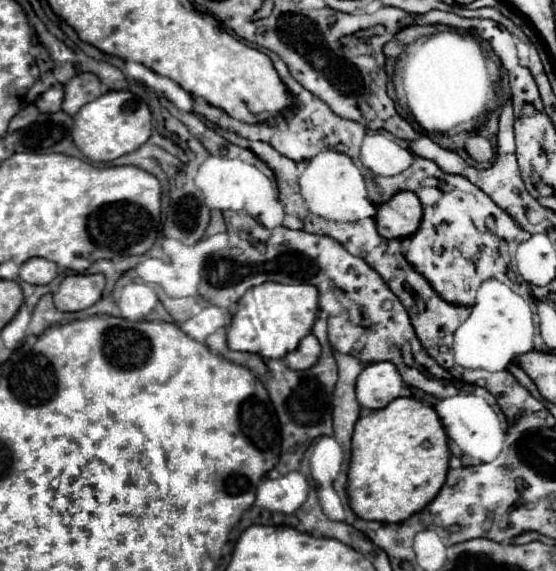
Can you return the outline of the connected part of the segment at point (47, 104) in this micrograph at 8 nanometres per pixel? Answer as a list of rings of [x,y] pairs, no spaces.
[[[50,87],[46,93],[42,93],[36,99],[36,107],[40,113],[56,113],[56,111],[60,111],[62,101],[64,101],[62,87]]]

